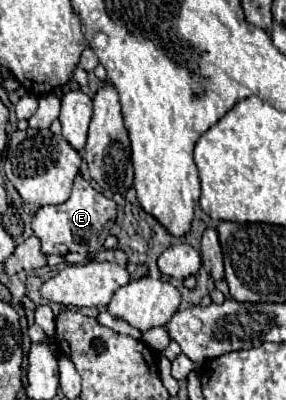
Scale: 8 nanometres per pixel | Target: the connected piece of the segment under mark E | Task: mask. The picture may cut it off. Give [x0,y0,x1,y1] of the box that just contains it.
[33,173,117,255]

